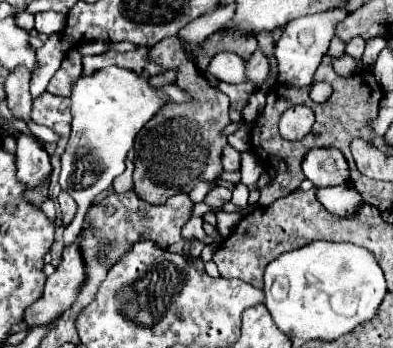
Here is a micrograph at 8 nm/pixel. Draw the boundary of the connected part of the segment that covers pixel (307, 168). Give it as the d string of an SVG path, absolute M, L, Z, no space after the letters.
M310 150L302 160L302 172L314 186L336 186L348 182L348 164L340 150Z

